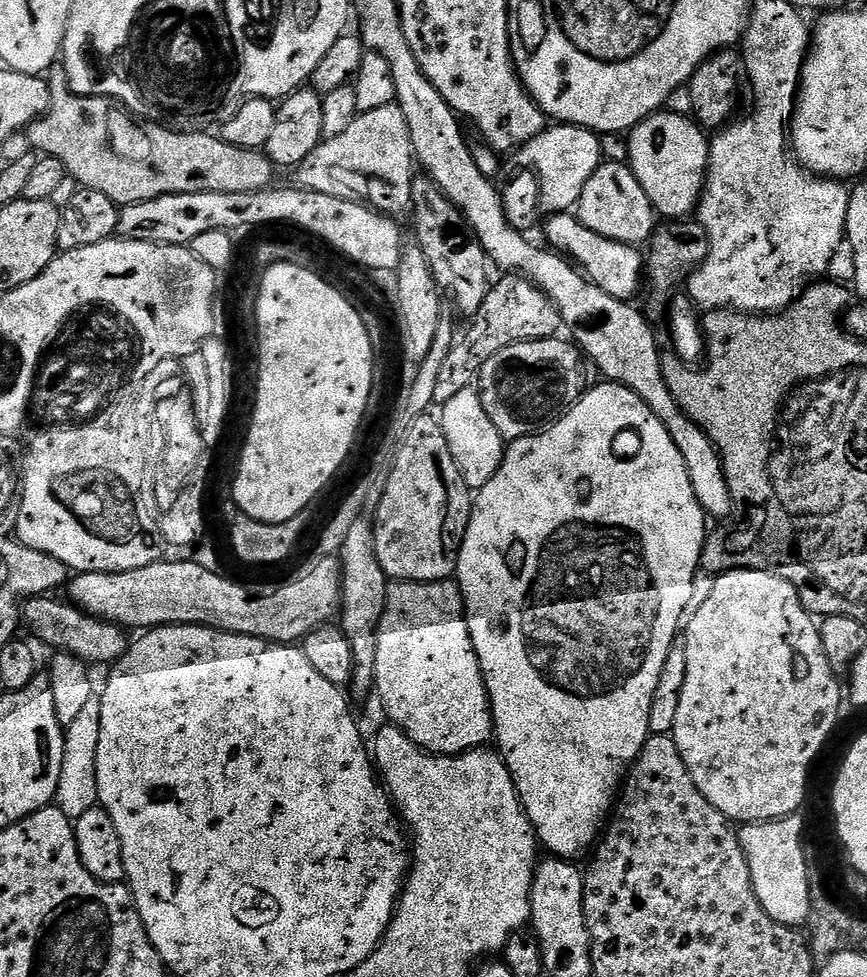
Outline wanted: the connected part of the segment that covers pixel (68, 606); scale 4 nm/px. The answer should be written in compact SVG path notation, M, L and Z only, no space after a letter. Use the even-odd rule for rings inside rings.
M51 595L37 596L25 603L22 608L22 616L25 621L32 623L32 632L45 644L56 652L68 652L72 656L84 661L89 666L105 664L111 666L128 651L130 643L125 629L119 624L112 624L108 620L100 620L97 616L91 616L89 612L83 612L71 602L63 604L60 600L52 600Z

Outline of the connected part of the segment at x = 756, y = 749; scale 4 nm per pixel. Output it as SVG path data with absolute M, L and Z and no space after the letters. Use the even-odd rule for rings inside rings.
M737 568L719 573L713 579L710 598L706 598L706 602L702 602L702 606L695 609L691 616L682 632L686 650L686 682L682 682L682 698L678 698L678 714L674 717L670 735L678 746L678 754L682 754L682 762L686 762L686 770L690 770L690 778L694 778L694 786L702 790L710 806L714 806L727 820L740 826L797 815L804 804L804 795L808 792L808 771L811 770L816 755L823 750L828 735L835 730L836 719L840 716L840 684L836 681L839 680L838 674L832 669L822 650L817 621L804 609L798 598L798 590L793 584L786 582L786 578L778 578L774 574L753 568Z

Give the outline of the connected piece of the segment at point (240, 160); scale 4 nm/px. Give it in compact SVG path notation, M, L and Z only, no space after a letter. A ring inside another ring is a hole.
M60 62L52 65L46 79L52 101L48 103L48 111L39 120L32 121L26 129L33 149L41 157L53 156L62 162L67 175L75 179L80 188L98 190L106 194L106 198L110 198L117 206L150 202L154 198L174 196L178 192L186 194L260 192L273 183L274 165L263 151L239 148L228 144L219 135L209 134L207 131L177 132L176 129L159 122L137 122L123 104L107 96L80 96L73 92L68 87L68 75L63 63Z

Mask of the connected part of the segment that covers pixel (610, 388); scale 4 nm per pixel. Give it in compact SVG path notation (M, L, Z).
M600 382L597 388L589 387L584 395L581 396L579 402L561 420L556 420L544 431L538 432L534 436L524 436L520 440L511 441L505 447L504 461L498 466L494 478L490 478L490 482L486 482L486 486L482 486L475 493L472 517L468 523L468 529L460 547L460 557L456 563L455 579L460 585L460 595L464 597L463 615L468 621L472 645L476 651L476 657L484 675L484 685L488 691L488 706L494 725L494 744L497 744L495 747L498 749L500 759L504 761L504 765L510 770L512 781L518 790L520 801L524 807L524 813L530 818L532 828L536 832L537 841L542 845L543 851L545 848L548 851L545 853L551 854L553 857L562 860L572 860L577 858L576 856L582 855L584 851L587 853L597 843L598 837L601 835L602 829L613 811L614 801L622 788L622 781L625 779L628 769L632 767L632 763L638 758L640 751L644 749L644 743L648 741L650 735L648 730L650 726L650 702L654 702L654 690L658 690L658 678L662 674L662 666L666 666L666 654L670 654L672 645L677 643L678 633L682 628L682 621L689 611L688 603L694 594L694 581L696 581L696 574L700 568L700 554L703 552L706 543L704 523L706 523L704 511L694 494L694 486L690 482L690 474L686 470L686 462L682 458L678 446L674 446L674 438L670 438L666 426L652 413L650 406L646 406L646 402L642 402L642 398L637 392L621 384L611 382Z

